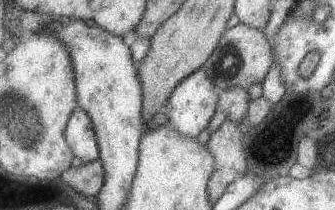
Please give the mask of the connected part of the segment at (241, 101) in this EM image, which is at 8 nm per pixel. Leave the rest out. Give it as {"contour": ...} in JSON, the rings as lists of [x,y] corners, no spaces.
{"contour":[[[230,87],[218,93],[217,113],[212,117],[209,128],[211,131],[220,128],[227,120],[242,124],[252,101],[248,91],[242,87]]]}

